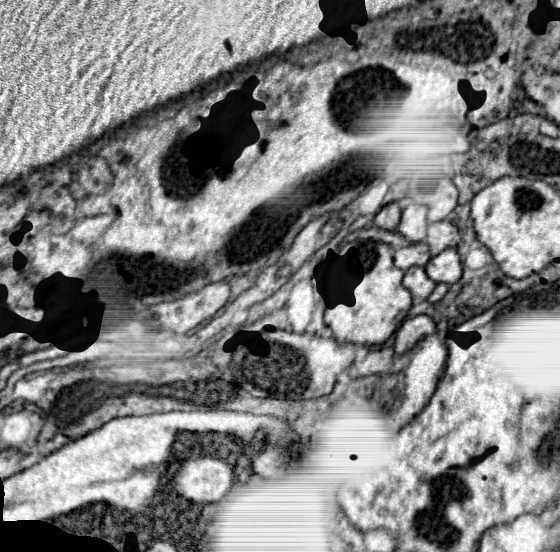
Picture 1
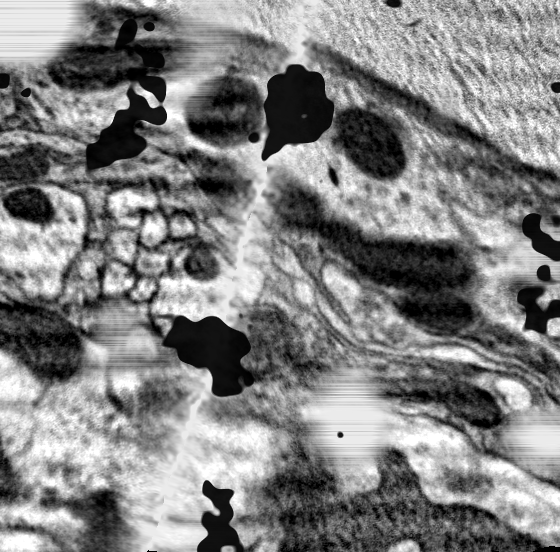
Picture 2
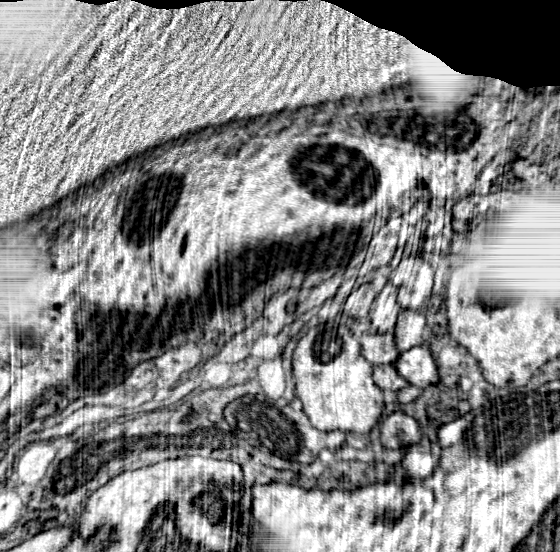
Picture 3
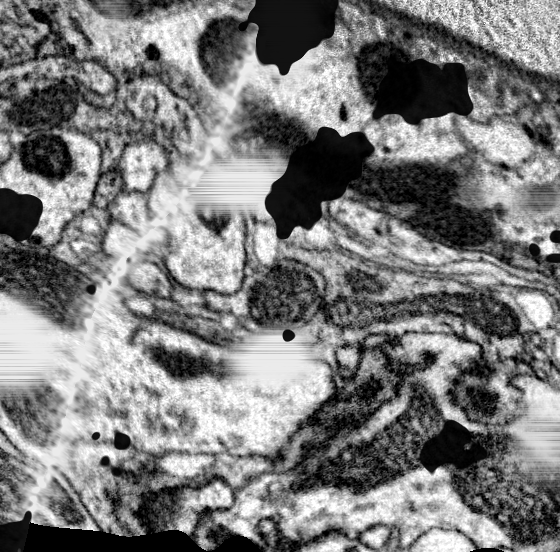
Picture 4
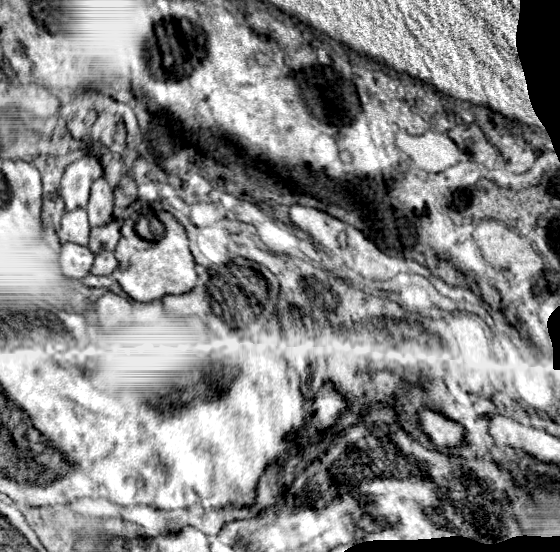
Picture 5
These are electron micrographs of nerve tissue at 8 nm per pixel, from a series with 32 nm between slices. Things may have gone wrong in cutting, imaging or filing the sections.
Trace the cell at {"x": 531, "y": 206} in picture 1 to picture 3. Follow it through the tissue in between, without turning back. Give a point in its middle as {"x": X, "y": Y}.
{"x": 494, "y": 312}

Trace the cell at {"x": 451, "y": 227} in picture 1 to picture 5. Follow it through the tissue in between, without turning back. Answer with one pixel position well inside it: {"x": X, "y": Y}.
{"x": 74, "y": 225}

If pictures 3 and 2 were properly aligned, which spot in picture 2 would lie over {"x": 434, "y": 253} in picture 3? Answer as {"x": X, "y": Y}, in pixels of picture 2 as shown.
{"x": 108, "y": 183}

